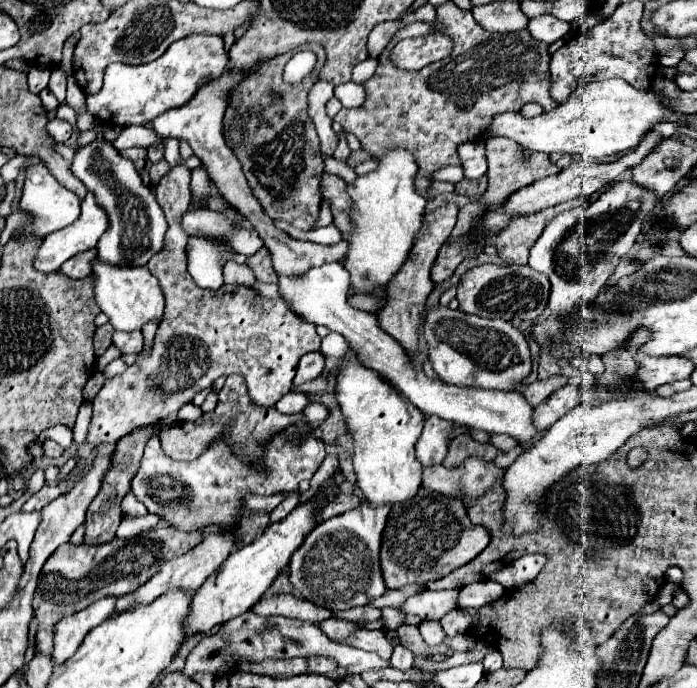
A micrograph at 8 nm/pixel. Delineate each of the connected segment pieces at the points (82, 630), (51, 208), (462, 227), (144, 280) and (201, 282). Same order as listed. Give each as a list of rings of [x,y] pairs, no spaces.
[[[102,598],[102,602],[94,602],[94,606],[88,606],[86,610],[78,614],[64,616],[56,628],[54,628],[54,652],[52,652],[52,662],[56,666],[64,664],[76,648],[82,644],[84,636],[102,624],[112,612],[114,612],[114,602],[116,598]]]
[[[44,162],[38,164],[30,164],[26,168],[26,180],[24,180],[24,192],[22,192],[22,200],[20,200],[20,210],[28,216],[32,216],[32,222],[24,224],[22,228],[12,232],[12,240],[30,240],[30,238],[40,238],[44,240],[48,234],[70,226],[74,220],[78,220],[80,216],[80,200],[74,192],[70,192],[68,188],[64,188],[46,168]]]
[[[490,138],[490,142],[486,142],[486,156],[488,156],[488,172],[486,172],[488,174],[488,190],[482,194],[480,200],[470,202],[470,204],[466,204],[460,210],[464,216],[458,218],[458,222],[456,222],[450,238],[458,238],[462,234],[470,234],[470,230],[474,230],[472,228],[472,222],[480,214],[484,214],[486,210],[496,208],[496,206],[502,206],[510,198],[510,194],[514,194],[514,190],[520,190],[522,186],[530,186],[536,180],[542,180],[546,176],[554,176],[554,174],[560,172],[558,166],[550,164],[550,160],[548,160],[546,154],[532,152],[530,156],[526,156],[522,152],[522,148],[516,142],[510,142],[508,138]]]
[[[98,256],[92,260],[92,276],[94,276],[94,300],[98,308],[110,318],[110,324],[116,330],[142,330],[142,326],[152,318],[162,318],[164,314],[164,298],[158,286],[158,280],[150,274],[146,266],[116,266],[106,264]]]
[[[190,238],[186,246],[188,256],[188,272],[192,280],[200,288],[218,290],[222,282],[222,260],[232,256],[232,250],[226,246],[214,246],[214,242],[206,242],[204,238]]]

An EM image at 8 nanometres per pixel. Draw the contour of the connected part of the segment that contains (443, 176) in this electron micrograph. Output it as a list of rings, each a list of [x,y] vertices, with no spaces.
[[[446,166],[446,168],[434,172],[434,180],[442,180],[442,182],[458,184],[458,182],[464,180],[464,172],[462,172],[460,166]]]

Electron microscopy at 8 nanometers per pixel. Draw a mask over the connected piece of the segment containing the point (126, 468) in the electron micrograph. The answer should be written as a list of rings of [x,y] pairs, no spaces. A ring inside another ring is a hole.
[[[162,424],[162,426],[146,426],[146,428],[138,428],[138,430],[130,432],[126,438],[122,438],[122,442],[118,442],[118,446],[116,446],[116,450],[114,450],[114,466],[112,466],[112,468],[108,470],[108,474],[104,476],[102,490],[98,492],[98,496],[92,500],[92,504],[90,504],[90,508],[88,508],[86,522],[84,522],[86,532],[84,532],[84,542],[82,542],[82,544],[86,544],[86,546],[106,544],[106,542],[112,542],[112,540],[116,538],[116,528],[120,526],[120,520],[122,520],[120,502],[122,502],[124,494],[130,490],[130,482],[132,482],[132,478],[134,478],[134,474],[136,474],[136,470],[138,470],[138,462],[140,462],[140,458],[142,458],[142,450],[144,450],[144,446],[146,446],[146,438],[150,438],[150,434],[158,434],[164,426],[166,426],[166,424]]]

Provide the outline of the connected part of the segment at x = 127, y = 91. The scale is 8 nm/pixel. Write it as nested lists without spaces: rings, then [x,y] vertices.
[[[190,34],[174,42],[162,58],[140,64],[110,64],[104,74],[104,86],[98,94],[86,96],[86,110],[102,124],[144,124],[154,120],[166,110],[180,108],[192,100],[192,96],[206,84],[216,80],[228,66],[228,52],[224,50],[222,36]]]

